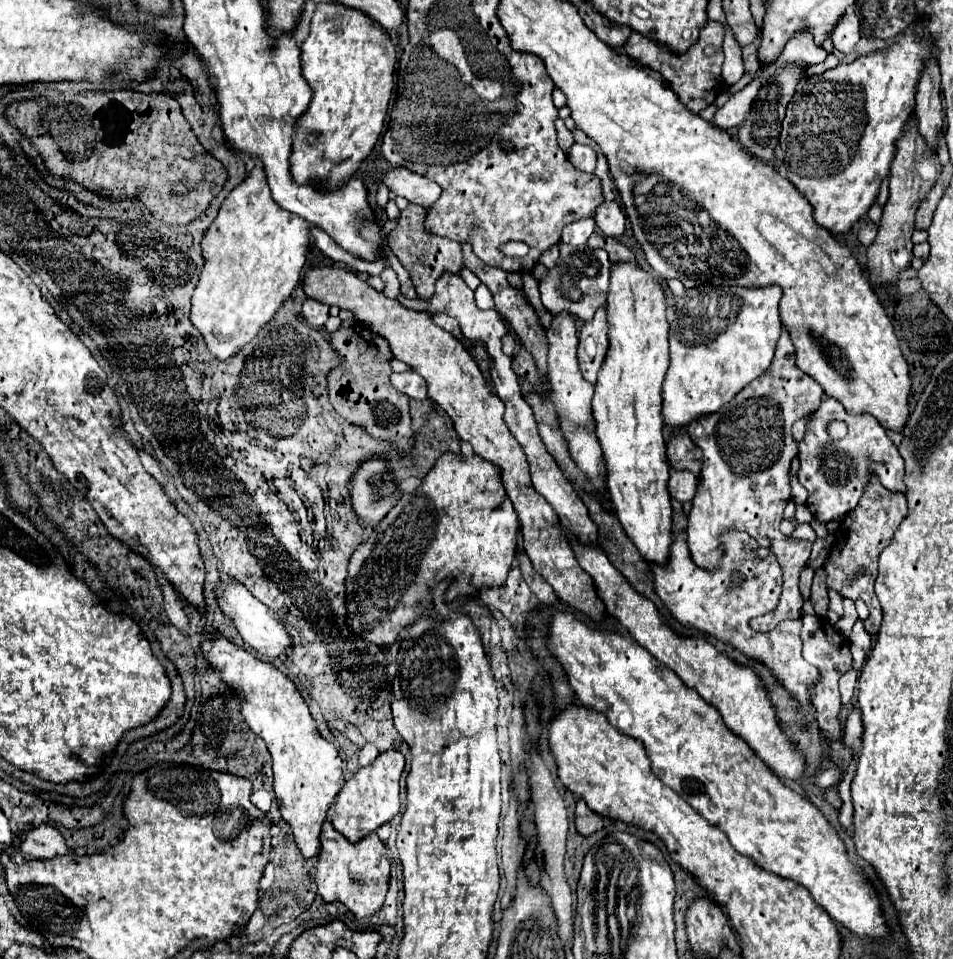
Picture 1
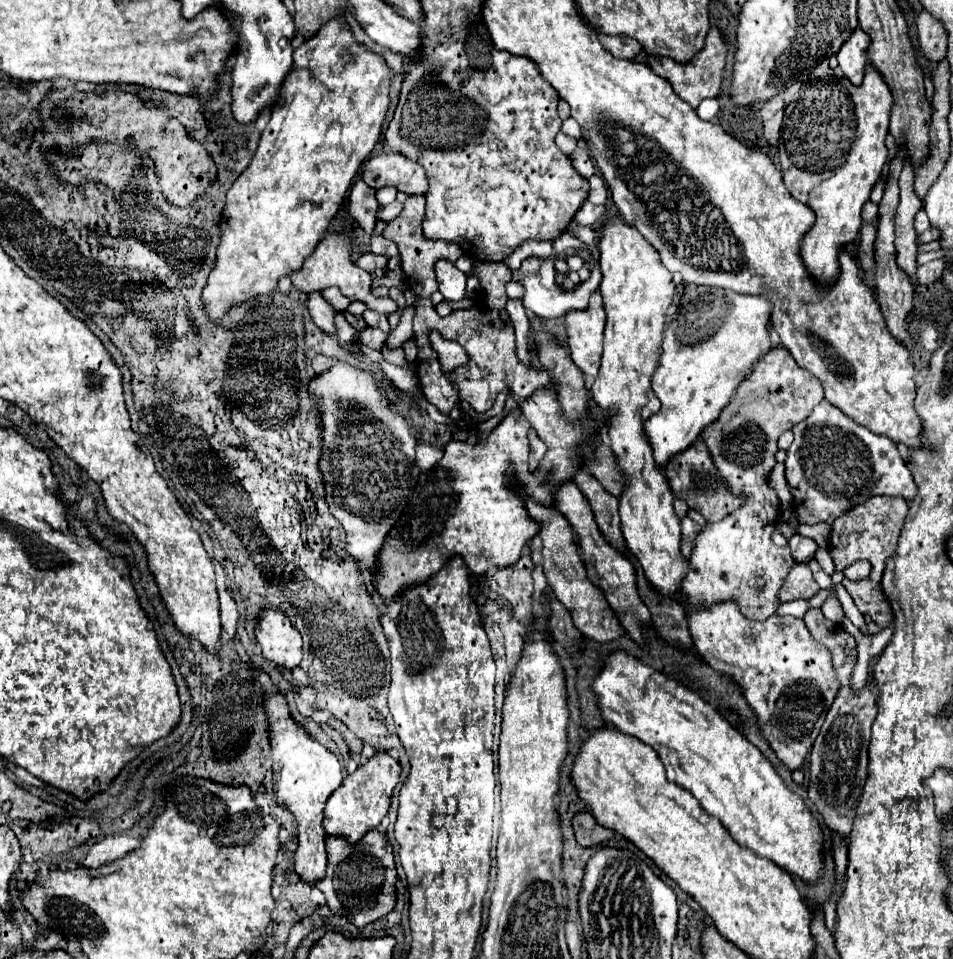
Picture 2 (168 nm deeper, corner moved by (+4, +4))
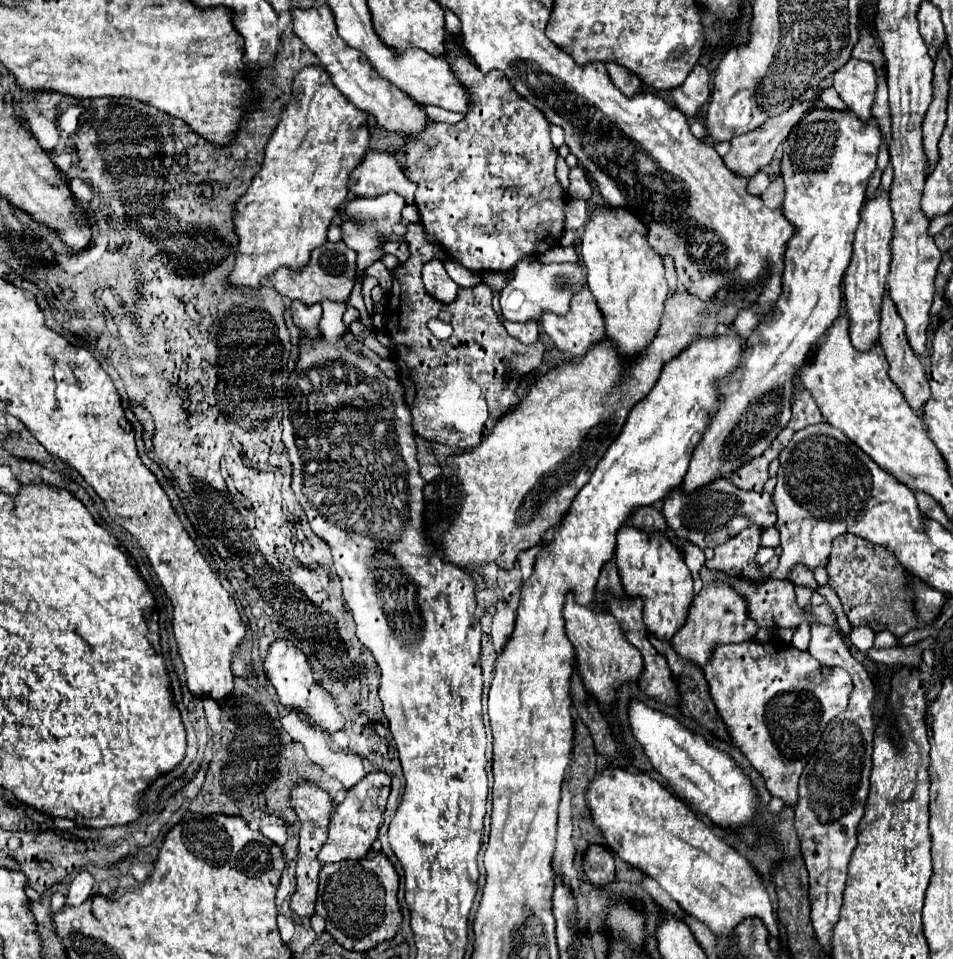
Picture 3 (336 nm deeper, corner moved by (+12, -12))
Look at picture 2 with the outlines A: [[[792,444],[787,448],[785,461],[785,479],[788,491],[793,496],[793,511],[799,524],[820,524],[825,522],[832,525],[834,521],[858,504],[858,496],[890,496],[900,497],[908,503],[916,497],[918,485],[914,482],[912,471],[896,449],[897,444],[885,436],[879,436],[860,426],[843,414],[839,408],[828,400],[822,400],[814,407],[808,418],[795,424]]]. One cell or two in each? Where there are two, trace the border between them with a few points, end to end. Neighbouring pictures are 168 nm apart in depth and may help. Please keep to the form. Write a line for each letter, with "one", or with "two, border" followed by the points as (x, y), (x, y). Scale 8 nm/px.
A: one

